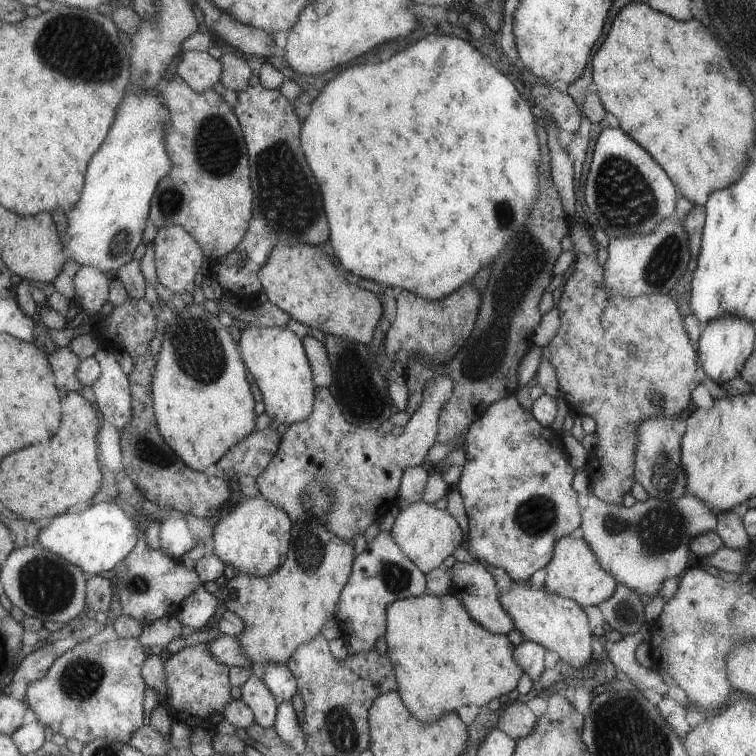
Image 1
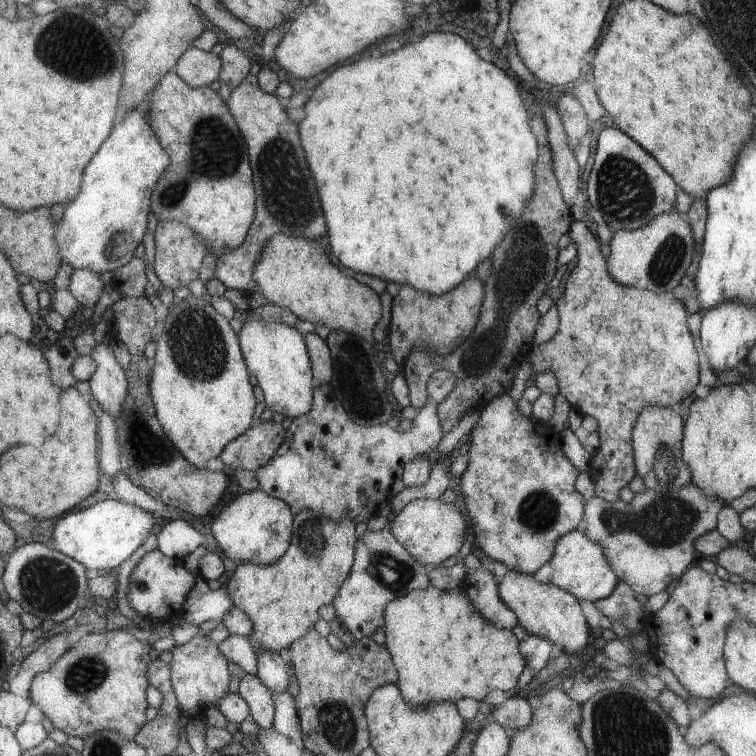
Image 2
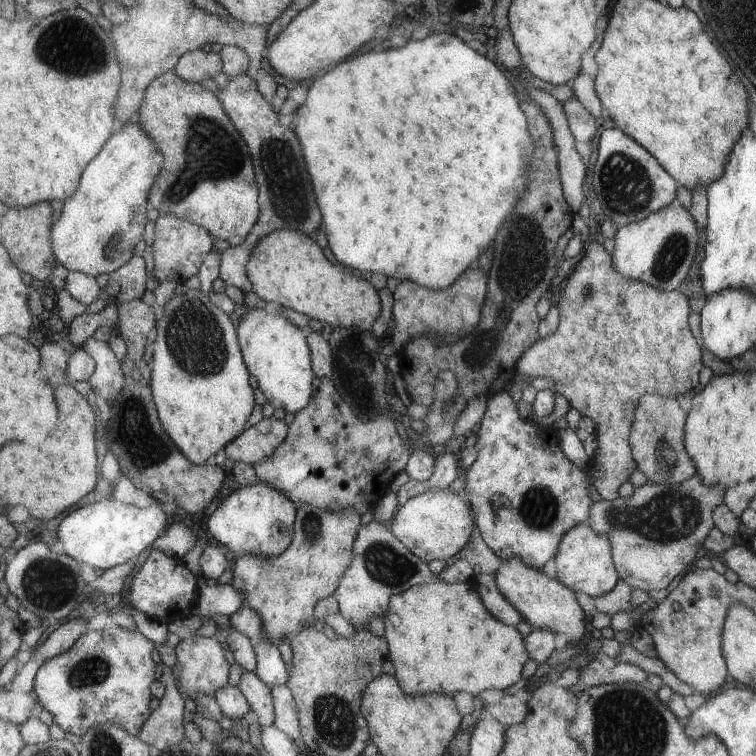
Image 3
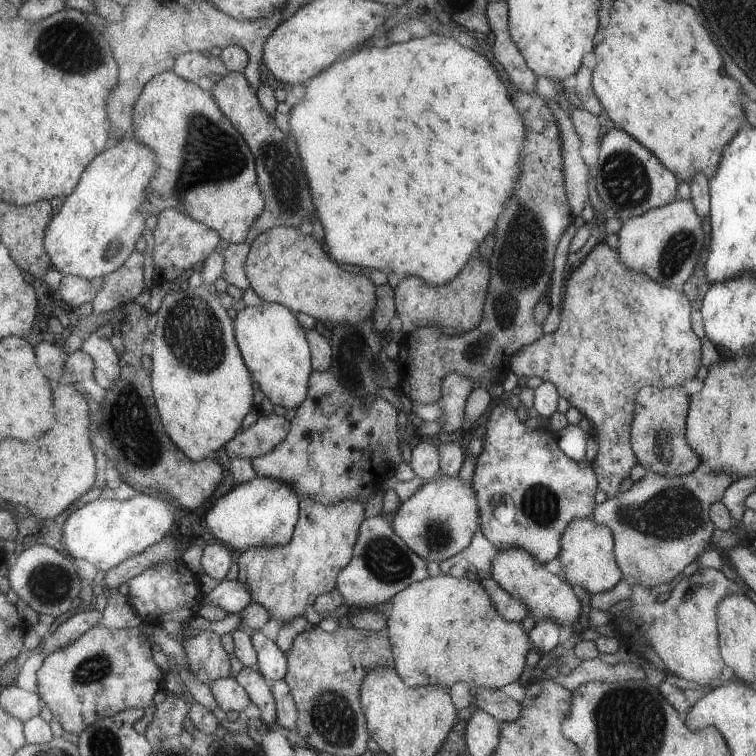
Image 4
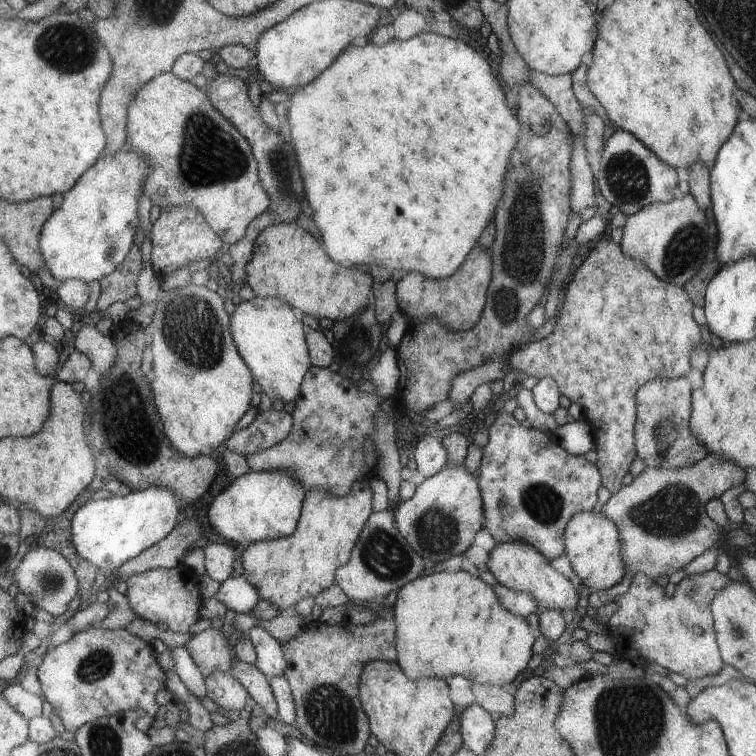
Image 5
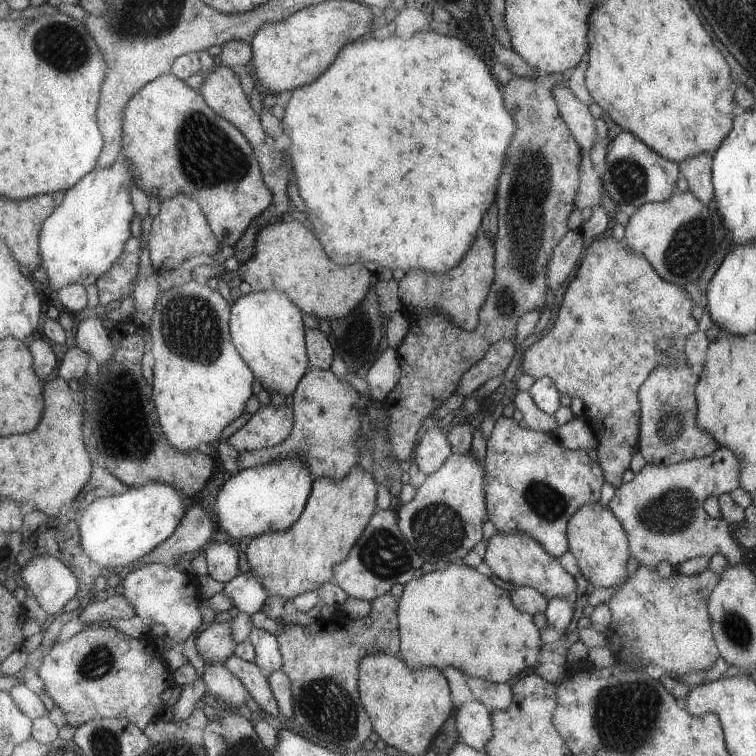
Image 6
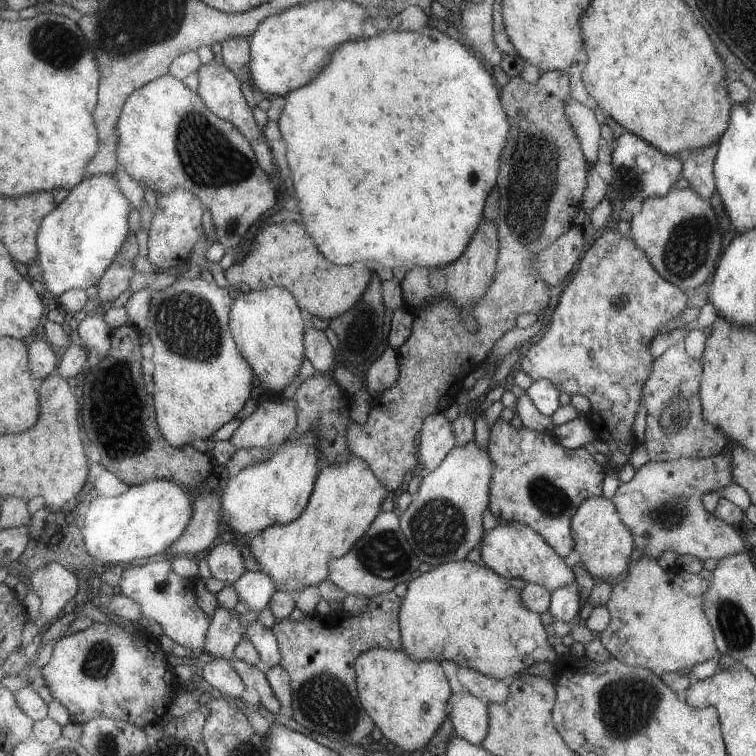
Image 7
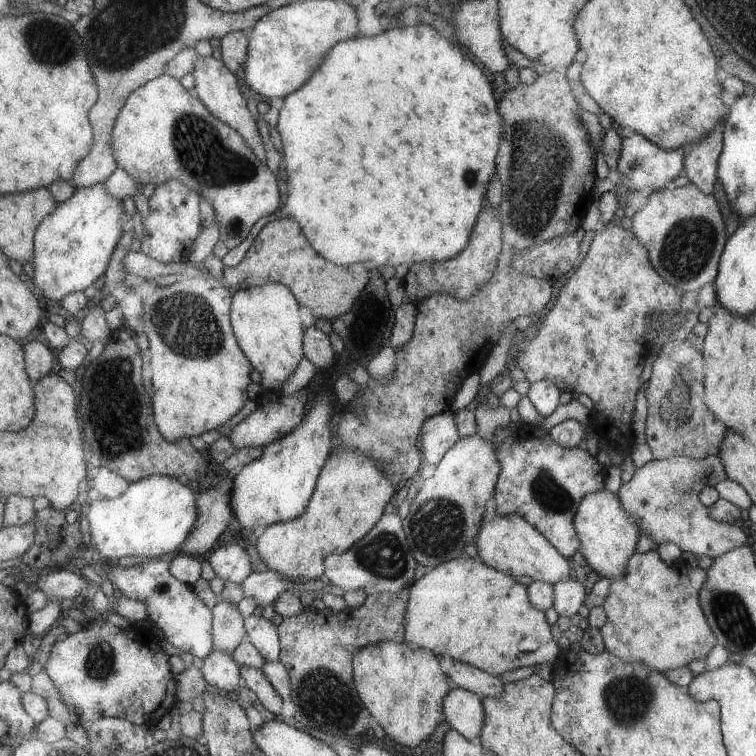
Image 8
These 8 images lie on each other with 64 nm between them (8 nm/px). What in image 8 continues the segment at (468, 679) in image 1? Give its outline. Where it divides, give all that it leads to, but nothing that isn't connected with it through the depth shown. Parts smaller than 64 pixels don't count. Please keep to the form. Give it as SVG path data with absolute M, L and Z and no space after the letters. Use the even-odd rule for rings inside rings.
M463 554L461 557L446 560L441 565L427 569L422 577L409 586L409 598L402 617L403 644L407 644L411 650L429 650L431 654L447 652L453 658L459 658L462 663L467 662L496 677L519 667L534 667L545 662L553 664L557 659L557 646L551 638L547 618L541 610L531 606L525 588L526 586L517 582L516 577L493 570L478 557L469 558ZM521 638L533 638L537 642L537 648L531 652L519 652L517 642Z

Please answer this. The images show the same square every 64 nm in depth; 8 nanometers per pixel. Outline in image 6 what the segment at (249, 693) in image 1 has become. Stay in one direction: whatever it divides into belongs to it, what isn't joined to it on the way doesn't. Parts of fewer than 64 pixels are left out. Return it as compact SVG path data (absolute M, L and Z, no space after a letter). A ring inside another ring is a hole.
M230 656L224 667L243 684L253 696L253 700L260 706L264 715L279 716L278 703L275 702L269 680L262 674L255 663L248 663L236 656Z

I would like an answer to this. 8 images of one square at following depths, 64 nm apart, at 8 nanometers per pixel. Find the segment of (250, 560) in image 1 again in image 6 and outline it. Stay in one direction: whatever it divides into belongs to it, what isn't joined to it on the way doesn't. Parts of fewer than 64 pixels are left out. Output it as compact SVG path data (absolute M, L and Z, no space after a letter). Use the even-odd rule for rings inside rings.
M303 452L283 454L259 468L241 469L222 485L213 507L216 528L233 538L257 538L266 532L285 532L302 514L314 476L307 468Z

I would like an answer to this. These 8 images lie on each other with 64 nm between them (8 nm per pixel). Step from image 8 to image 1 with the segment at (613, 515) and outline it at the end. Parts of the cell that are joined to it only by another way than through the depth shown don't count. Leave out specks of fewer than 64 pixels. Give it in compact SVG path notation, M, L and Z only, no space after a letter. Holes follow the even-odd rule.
M569 535L559 538L554 544L551 560L544 566L545 582L543 588L549 594L563 596L579 604L579 606L597 606L599 602L606 601L617 588L615 578L607 570L603 570L591 552L591 546L582 539L570 538Z

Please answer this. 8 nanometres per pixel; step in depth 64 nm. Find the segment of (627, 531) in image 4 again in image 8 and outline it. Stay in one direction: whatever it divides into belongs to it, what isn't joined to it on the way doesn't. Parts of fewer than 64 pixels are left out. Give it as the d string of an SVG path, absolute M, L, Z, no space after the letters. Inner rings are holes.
M717 455L702 459L651 459L634 469L631 479L620 484L615 496L619 498L623 510L635 520L638 536L649 536L656 546L663 542L673 542L681 552L712 559L750 541L739 526L713 520L707 507L698 498L706 486L714 487L719 480L725 479L725 464Z

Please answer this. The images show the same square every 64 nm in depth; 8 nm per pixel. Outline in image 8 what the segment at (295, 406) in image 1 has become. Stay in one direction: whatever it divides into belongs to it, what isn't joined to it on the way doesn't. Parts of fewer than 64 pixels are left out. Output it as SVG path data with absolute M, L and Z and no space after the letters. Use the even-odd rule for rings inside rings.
M267 283L235 292L231 305L231 328L242 353L259 374L263 390L279 391L301 358L299 308L294 294L281 283Z

